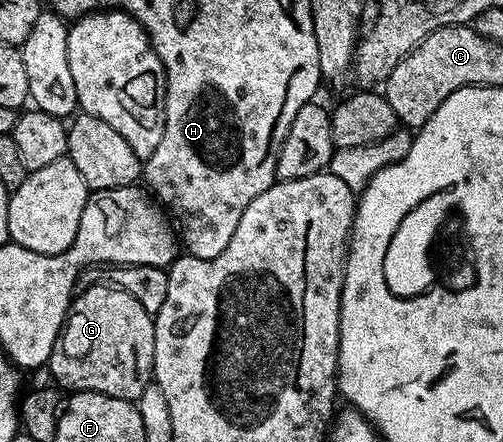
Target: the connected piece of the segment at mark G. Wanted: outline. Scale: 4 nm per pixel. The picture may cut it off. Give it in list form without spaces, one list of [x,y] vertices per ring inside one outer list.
[[[87,285],[84,290],[84,293],[83,290],[76,292],[71,307],[67,310],[67,320],[63,322],[63,332],[59,334],[51,352],[49,368],[54,384],[67,391],[104,393],[117,399],[138,402],[145,387],[152,384],[155,372],[154,316],[145,311],[145,307],[141,307],[133,295],[120,289]]]

